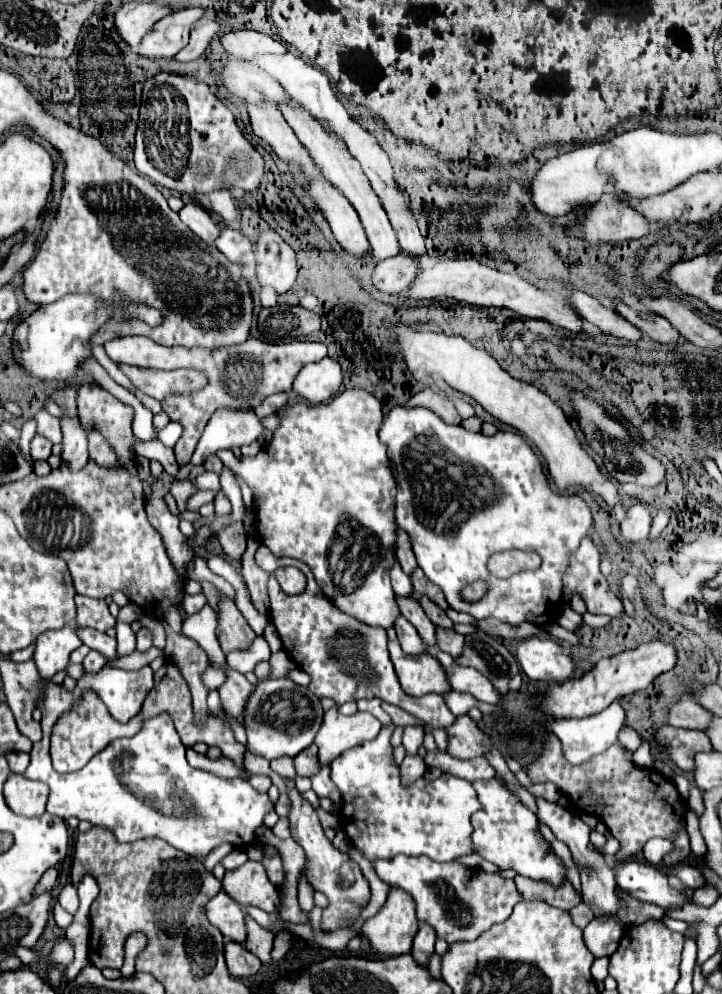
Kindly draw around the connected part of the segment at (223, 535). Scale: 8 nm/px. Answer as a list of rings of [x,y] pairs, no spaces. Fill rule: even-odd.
[[[231,521],[231,523],[225,525],[223,529],[219,529],[217,539],[219,539],[223,551],[225,551],[231,559],[235,559],[235,561],[241,559],[241,553],[245,551],[245,539],[247,539],[245,533],[243,533],[241,521]]]

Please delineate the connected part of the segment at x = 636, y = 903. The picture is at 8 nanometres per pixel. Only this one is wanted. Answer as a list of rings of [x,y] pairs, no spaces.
[[[616,887],[617,895],[621,899],[621,903],[625,905],[617,914],[617,917],[627,925],[641,925],[650,918],[662,919],[665,916],[665,910],[658,905],[646,903],[631,897],[629,893]]]

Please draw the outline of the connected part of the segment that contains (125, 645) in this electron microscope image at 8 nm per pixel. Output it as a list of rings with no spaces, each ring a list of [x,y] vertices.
[[[117,619],[117,651],[121,653],[133,653],[135,651],[135,631],[129,623]]]

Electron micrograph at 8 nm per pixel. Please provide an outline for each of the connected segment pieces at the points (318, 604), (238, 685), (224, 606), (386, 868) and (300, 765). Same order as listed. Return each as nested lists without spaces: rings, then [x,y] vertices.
[[[261,545],[255,553],[255,563],[267,571],[269,575],[281,567],[281,565],[293,565],[301,569],[307,577],[307,589],[299,595],[287,595],[281,591],[277,579],[269,577],[269,621],[275,625],[279,639],[283,641],[283,651],[311,677],[309,691],[315,693],[319,699],[327,697],[333,699],[337,705],[343,705],[347,701],[359,701],[359,699],[371,699],[377,697],[381,701],[393,703],[407,713],[413,713],[421,721],[425,721],[431,727],[447,727],[455,721],[455,715],[447,709],[445,701],[437,693],[427,693],[423,697],[411,697],[407,695],[395,675],[393,663],[389,659],[387,651],[387,633],[381,627],[371,627],[355,617],[349,617],[347,613],[341,613],[333,601],[325,599],[325,593],[317,585],[311,569],[289,557],[277,557],[273,555],[265,545]]]
[[[221,665],[219,667],[221,671],[225,671],[227,675],[227,681],[219,687],[219,695],[221,695],[221,703],[225,707],[225,711],[229,715],[233,715],[237,721],[243,721],[243,707],[245,707],[245,701],[249,697],[249,693],[255,689],[247,679],[245,675],[241,673],[235,673],[233,669],[229,669],[229,665]]]
[[[219,591],[217,601],[217,639],[221,643],[223,653],[229,653],[241,645],[249,645],[255,637],[255,631],[247,625],[237,605]]]
[[[397,855],[393,859],[377,859],[371,863],[381,881],[407,891],[417,907],[417,919],[429,923],[439,939],[447,943],[473,941],[493,923],[505,921],[513,907],[521,901],[513,879],[503,879],[481,869],[463,867],[459,863],[437,863],[429,857]]]
[[[313,743],[309,749],[301,751],[295,759],[295,771],[301,777],[311,777],[319,771],[319,759],[317,759],[317,745]]]

